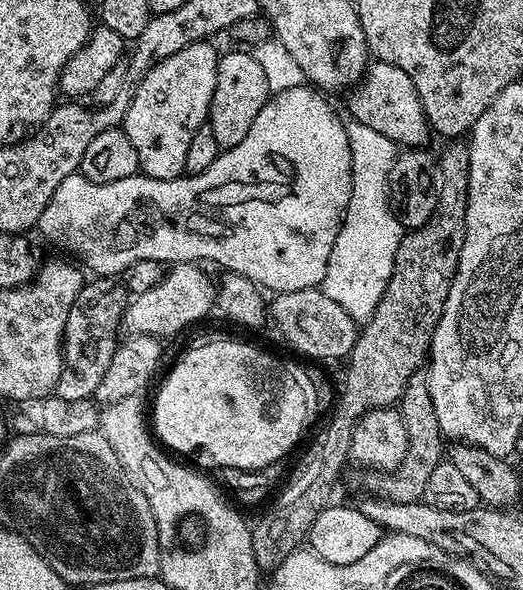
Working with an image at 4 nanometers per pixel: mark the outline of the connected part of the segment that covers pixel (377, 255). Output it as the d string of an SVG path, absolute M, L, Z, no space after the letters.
M359 121L347 124L346 134L352 151L352 191L320 287L328 299L340 303L355 321L365 323L377 311L388 287L396 251L404 236L390 204L390 172L400 149L388 135L380 135L380 131L372 131L372 127L364 127Z

